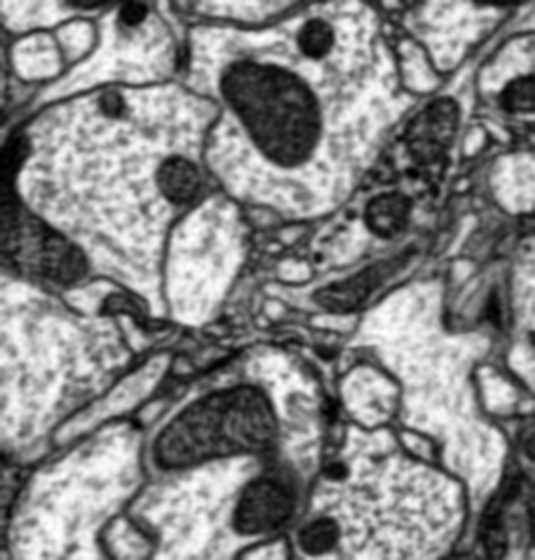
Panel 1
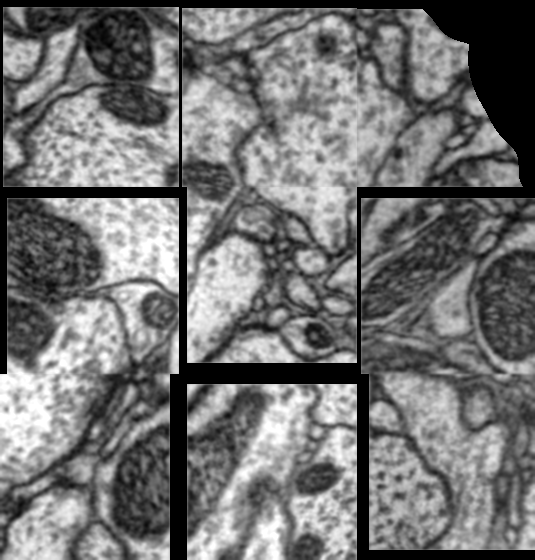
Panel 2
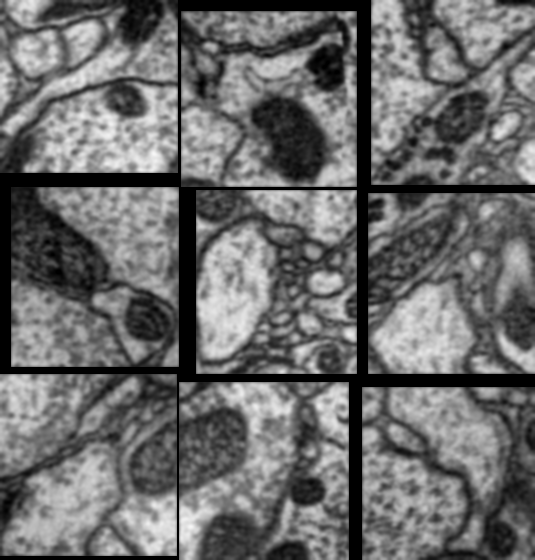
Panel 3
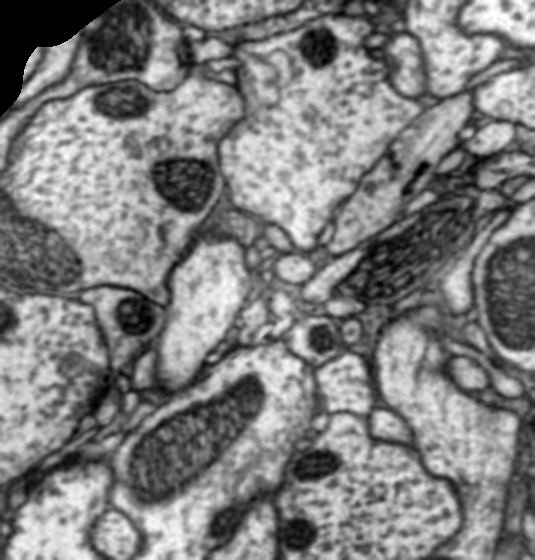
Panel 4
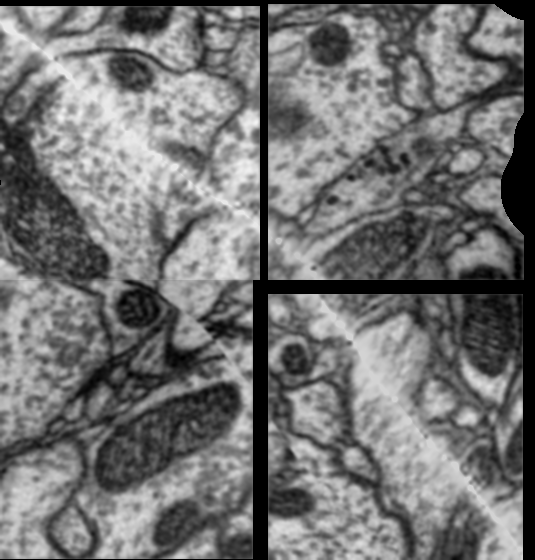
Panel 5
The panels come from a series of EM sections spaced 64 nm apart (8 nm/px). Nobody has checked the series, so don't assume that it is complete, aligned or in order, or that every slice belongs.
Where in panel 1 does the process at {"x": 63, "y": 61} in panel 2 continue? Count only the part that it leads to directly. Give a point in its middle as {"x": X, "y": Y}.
{"x": 76, "y": 38}

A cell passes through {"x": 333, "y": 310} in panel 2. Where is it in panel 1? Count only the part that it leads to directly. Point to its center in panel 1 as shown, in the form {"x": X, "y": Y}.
{"x": 344, "y": 324}

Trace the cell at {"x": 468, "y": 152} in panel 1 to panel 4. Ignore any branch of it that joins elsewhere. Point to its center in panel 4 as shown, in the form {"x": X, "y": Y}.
{"x": 498, "y": 136}

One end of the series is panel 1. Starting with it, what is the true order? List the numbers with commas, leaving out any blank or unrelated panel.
1, 3, 5, 4, 2

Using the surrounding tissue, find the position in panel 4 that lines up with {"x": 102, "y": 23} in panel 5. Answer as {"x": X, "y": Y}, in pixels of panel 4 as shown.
{"x": 82, "y": 65}

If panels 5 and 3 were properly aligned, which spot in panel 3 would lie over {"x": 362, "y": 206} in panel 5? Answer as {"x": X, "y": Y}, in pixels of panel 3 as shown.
{"x": 394, "y": 213}

